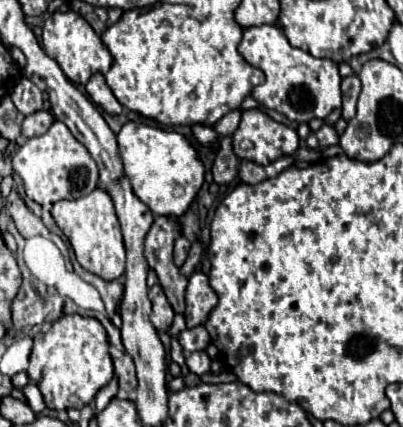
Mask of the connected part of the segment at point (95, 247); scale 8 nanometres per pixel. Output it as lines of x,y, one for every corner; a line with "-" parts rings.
101,187
91,191
85,197
73,201
57,201
51,209
51,215
57,227
69,239
77,261
83,269
93,275
99,275
105,281
113,281
125,271
125,245
121,243
121,227
117,227
117,215
113,211
113,199

